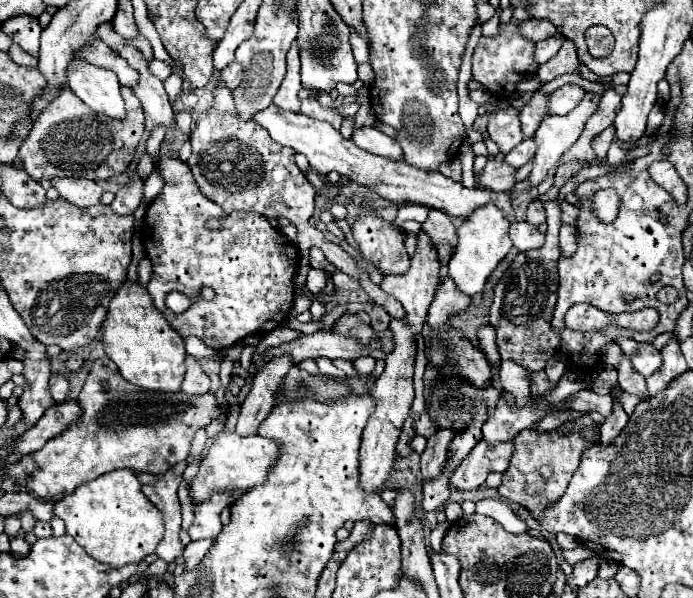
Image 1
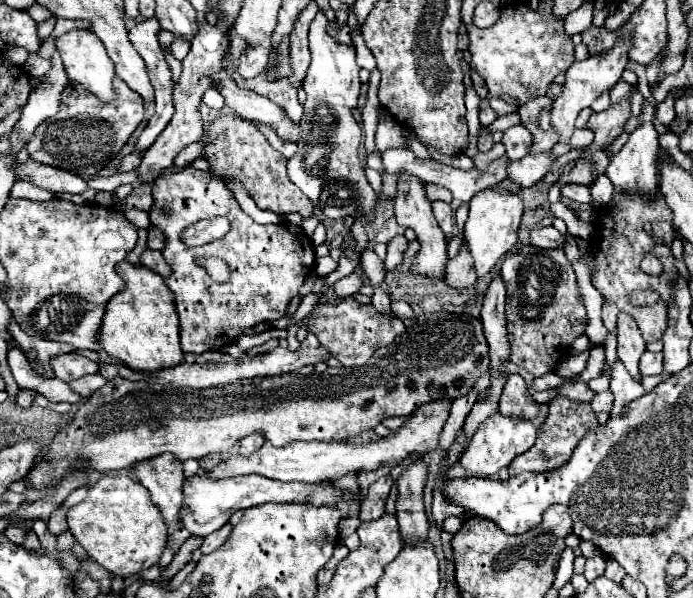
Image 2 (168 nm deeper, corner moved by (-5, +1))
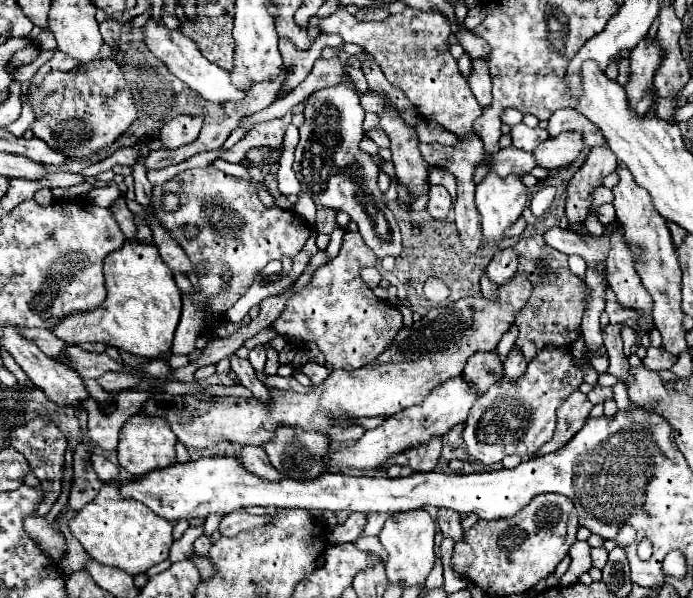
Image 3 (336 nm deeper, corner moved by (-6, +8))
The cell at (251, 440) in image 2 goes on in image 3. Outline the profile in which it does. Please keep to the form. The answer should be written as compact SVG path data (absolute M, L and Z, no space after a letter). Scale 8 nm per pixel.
M244 446L242 450L242 464L244 468L264 480L282 480L282 476L270 466L270 462L266 460L266 454L262 452L260 446Z

